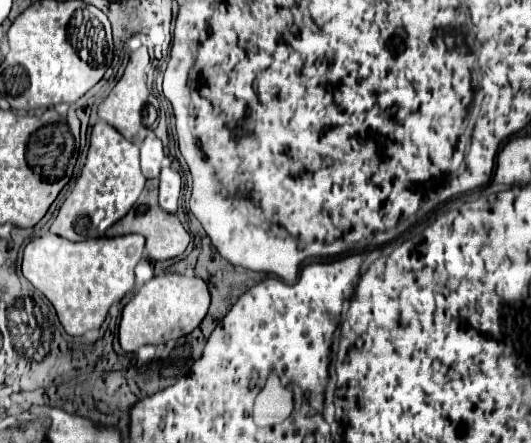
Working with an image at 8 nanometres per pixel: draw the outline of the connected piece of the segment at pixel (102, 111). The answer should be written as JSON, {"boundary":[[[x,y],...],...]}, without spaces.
{"boundary":[[[140,47],[130,55],[124,75],[120,77],[116,87],[110,91],[110,95],[104,99],[104,103],[98,107],[98,117],[104,119],[108,125],[120,131],[130,143],[136,143],[136,145],[140,145],[146,139],[146,135],[152,131],[152,127],[146,123],[148,121],[146,111],[150,105],[150,95],[152,95],[146,85],[146,75],[144,75],[146,65],[148,65],[148,51],[146,47]]]}

